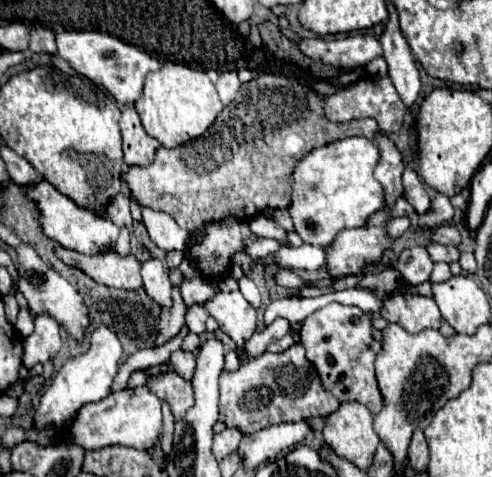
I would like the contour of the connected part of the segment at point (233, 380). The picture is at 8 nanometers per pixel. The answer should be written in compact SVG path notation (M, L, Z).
M294 343L284 353L262 353L242 363L238 371L220 375L220 417L226 427L240 427L246 435L280 423L298 423L308 417L326 417L340 405L324 391L316 369L304 357L304 347Z

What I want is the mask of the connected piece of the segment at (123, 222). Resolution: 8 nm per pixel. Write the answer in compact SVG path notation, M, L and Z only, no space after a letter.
M120 193L116 195L116 199L112 199L112 203L108 205L108 211L106 211L108 219L120 227L128 227L134 223L132 215L130 215L130 209L128 209L128 195L126 193Z

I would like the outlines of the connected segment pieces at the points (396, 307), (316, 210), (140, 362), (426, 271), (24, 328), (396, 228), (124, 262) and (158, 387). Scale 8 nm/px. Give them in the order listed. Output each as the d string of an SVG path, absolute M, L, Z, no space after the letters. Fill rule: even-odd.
M396 295L384 301L384 309L380 313L390 323L398 323L408 333L420 333L424 329L438 329L442 323L440 309L432 297L404 297Z
M346 137L306 153L292 169L290 217L304 243L328 245L340 229L360 227L364 219L384 205L384 191L372 177L380 151L366 137Z
M184 327L174 339L170 339L168 343L164 343L162 347L150 347L150 349L140 349L136 351L134 355L130 355L128 361L124 361L118 369L118 375L114 377L114 383L112 383L112 391L122 391L126 389L126 383L128 383L128 377L136 371L136 369L148 369L152 365L160 365L160 363L166 363L170 359L170 355L180 349L182 345L182 339L188 335L188 329Z
M412 247L412 249L402 251L402 255L398 257L398 263L396 263L396 269L402 273L402 277L408 283L420 285L430 279L432 265L434 263L432 263L426 247Z
M20 307L20 313L18 313L18 319L16 319L14 327L16 327L16 331L18 331L22 337L28 337L28 335L34 331L34 321L32 321L30 313L28 313L24 307Z
M400 217L393 219L390 223L388 223L387 231L388 235L393 239L398 239L409 227L410 220L408 217Z
M56 247L54 253L66 263L84 271L96 283L116 287L116 289L140 289L140 261L134 255L120 257L116 249L106 249L96 255L76 253L64 247Z
M166 371L158 377L148 377L146 387L170 405L174 421L180 421L185 413L193 407L191 382L182 379L174 371Z

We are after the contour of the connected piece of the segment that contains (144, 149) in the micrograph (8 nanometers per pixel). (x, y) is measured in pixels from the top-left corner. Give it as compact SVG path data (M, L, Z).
M134 107L122 111L120 119L120 133L122 133L123 162L126 165L150 165L154 161L154 153L160 143L150 137L136 113Z

